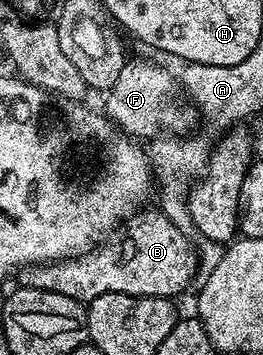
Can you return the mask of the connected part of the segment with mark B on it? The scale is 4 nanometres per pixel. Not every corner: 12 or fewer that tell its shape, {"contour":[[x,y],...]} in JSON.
{"contour":[[160,209],[122,242],[28,265],[20,285],[82,304],[104,294],[176,299],[198,251]]}

